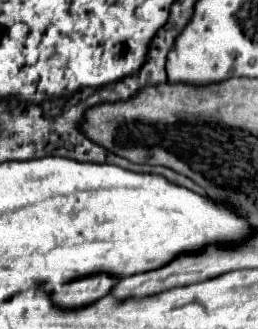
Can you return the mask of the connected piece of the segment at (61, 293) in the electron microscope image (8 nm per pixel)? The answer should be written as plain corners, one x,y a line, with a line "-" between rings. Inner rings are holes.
84,276
84,280
72,280
72,284
56,288
52,300
62,308
80,308
106,296
116,284
118,280
112,280
112,276

